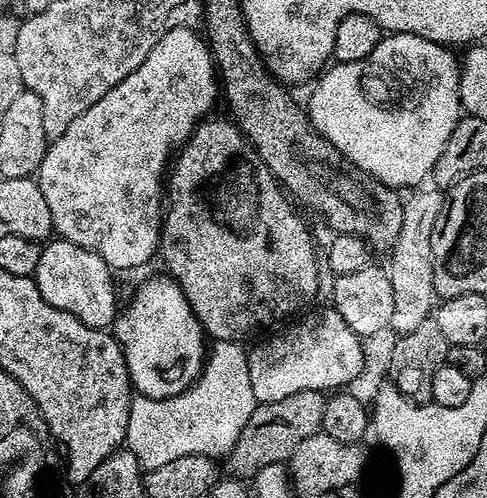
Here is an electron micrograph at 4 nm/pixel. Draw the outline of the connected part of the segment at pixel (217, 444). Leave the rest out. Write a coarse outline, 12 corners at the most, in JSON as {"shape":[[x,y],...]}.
{"shape":[[214,340],[187,392],[135,395],[125,447],[149,470],[225,457],[256,403],[248,352]]}

